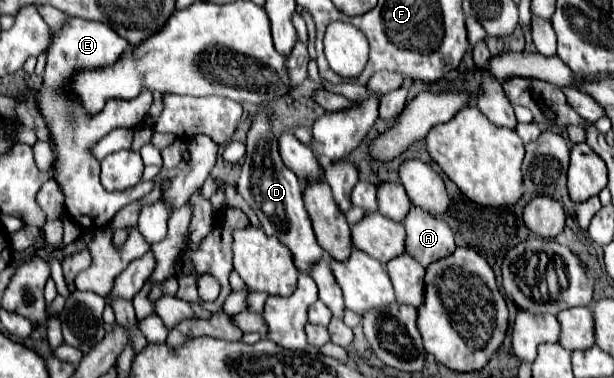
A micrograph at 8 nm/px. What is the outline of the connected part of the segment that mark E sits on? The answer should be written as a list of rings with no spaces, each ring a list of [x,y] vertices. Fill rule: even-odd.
[[[68,18],[60,30],[52,32],[52,44],[48,46],[46,52],[46,74],[44,74],[44,84],[38,92],[38,104],[40,104],[40,112],[46,118],[48,126],[50,126],[50,134],[52,134],[52,142],[58,154],[56,160],[56,170],[54,170],[54,178],[58,180],[58,184],[64,190],[66,196],[66,210],[70,212],[70,216],[84,228],[84,230],[98,230],[104,228],[114,214],[130,204],[132,200],[142,198],[144,194],[148,194],[152,190],[152,182],[142,182],[136,188],[124,190],[124,192],[108,192],[104,190],[104,186],[100,184],[100,162],[90,154],[90,146],[96,144],[102,136],[106,136],[110,130],[114,128],[134,128],[138,126],[144,116],[148,114],[148,108],[152,104],[152,94],[144,92],[138,98],[126,102],[126,100],[110,100],[108,106],[104,106],[104,110],[98,116],[88,118],[84,112],[80,112],[80,108],[74,108],[68,98],[66,98],[66,90],[64,84],[68,82],[68,72],[70,76],[76,74],[80,68],[100,68],[100,66],[108,66],[112,62],[118,60],[118,56],[122,52],[126,52],[130,48],[130,44],[120,38],[112,28],[108,28],[102,22],[92,22],[92,20],[82,20],[82,18]]]

